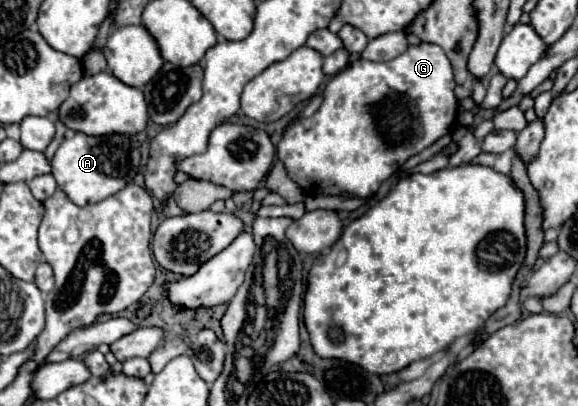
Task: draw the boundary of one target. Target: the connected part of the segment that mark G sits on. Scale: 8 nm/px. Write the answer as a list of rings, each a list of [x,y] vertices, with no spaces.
[[[420,44],[420,46],[410,46],[402,56],[394,58],[394,60],[388,60],[388,62],[370,62],[370,60],[356,60],[352,62],[348,68],[344,68],[342,72],[338,72],[324,88],[324,102],[322,106],[318,108],[318,112],[306,120],[292,120],[278,144],[278,160],[284,164],[288,176],[292,182],[296,182],[306,194],[310,196],[316,196],[316,194],[324,194],[324,196],[356,196],[356,198],[368,198],[372,196],[380,184],[384,180],[388,180],[410,156],[414,154],[420,154],[424,148],[432,146],[438,138],[442,138],[444,134],[450,132],[452,128],[452,122],[456,118],[456,96],[454,96],[454,88],[456,88],[456,82],[454,82],[454,74],[452,74],[452,66],[450,66],[450,60],[446,58],[446,54],[442,52],[442,48],[438,48],[436,44]]]

